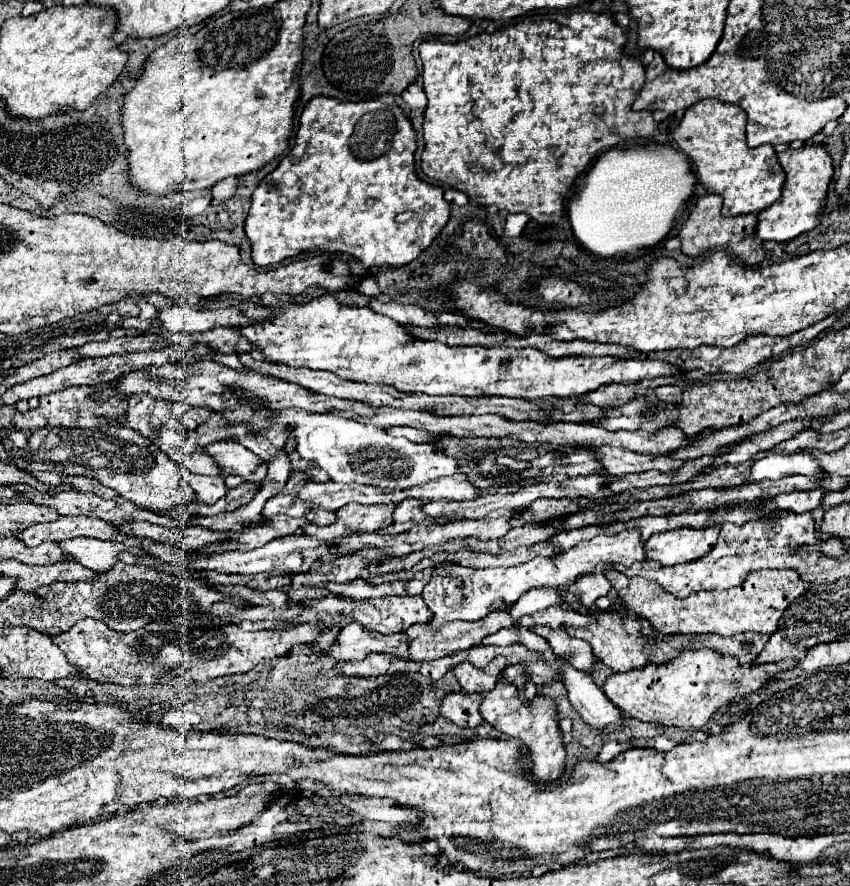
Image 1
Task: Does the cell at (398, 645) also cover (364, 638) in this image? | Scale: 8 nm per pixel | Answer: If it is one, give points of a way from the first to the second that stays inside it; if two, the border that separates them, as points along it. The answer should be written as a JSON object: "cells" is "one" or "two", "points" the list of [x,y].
{"cells":"one","points":[[380,643]]}

